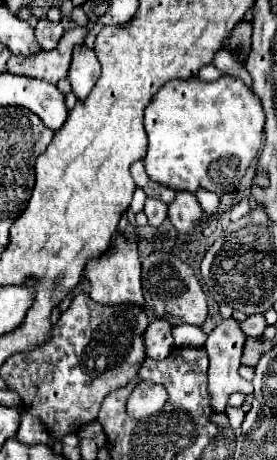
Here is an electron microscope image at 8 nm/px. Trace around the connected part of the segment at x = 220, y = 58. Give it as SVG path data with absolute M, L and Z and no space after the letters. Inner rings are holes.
M222 48L222 50L216 52L216 56L214 56L214 66L216 66L222 74L234 74L234 76L238 76L246 86L252 84L252 78L250 78L250 74L248 74L248 70L244 68L244 64L238 64L238 60L236 60L236 58L230 54L230 50L226 50L226 48Z

